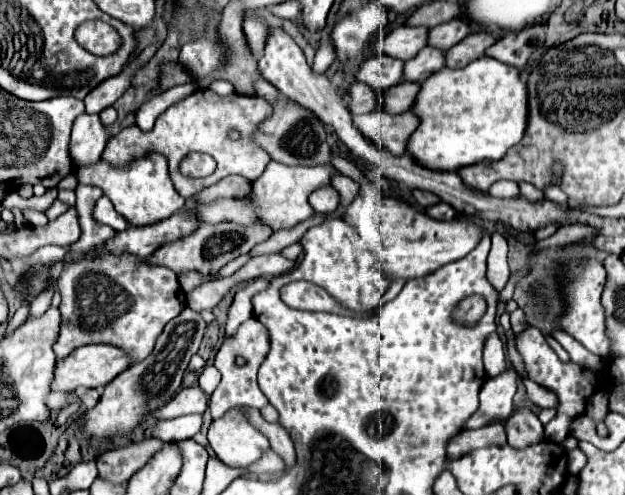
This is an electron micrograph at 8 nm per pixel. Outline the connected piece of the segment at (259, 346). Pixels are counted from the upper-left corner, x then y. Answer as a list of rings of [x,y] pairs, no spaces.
[[[255,317],[247,319],[239,327],[237,335],[221,345],[221,349],[215,355],[215,367],[219,369],[219,373],[223,377],[221,377],[219,387],[211,395],[211,415],[213,415],[213,419],[223,417],[225,411],[229,411],[233,407],[249,405],[249,407],[255,407],[255,409],[263,409],[269,403],[267,397],[261,393],[261,389],[257,385],[257,371],[259,371],[263,359],[267,357],[267,353],[269,353],[269,331]]]

